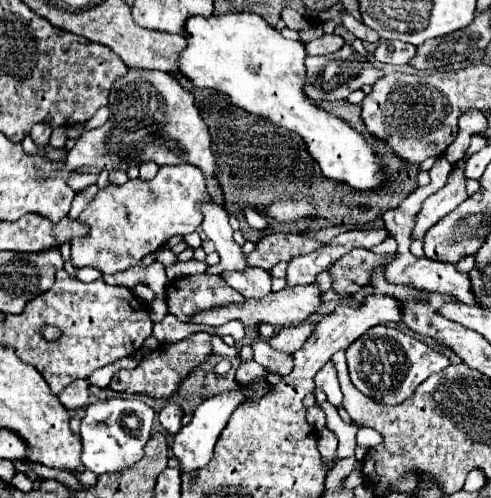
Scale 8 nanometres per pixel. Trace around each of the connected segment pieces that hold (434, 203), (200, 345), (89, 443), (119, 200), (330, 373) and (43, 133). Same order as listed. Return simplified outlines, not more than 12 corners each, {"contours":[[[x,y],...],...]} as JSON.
{"contours":[[[467,155],[449,173],[447,185],[425,199],[413,237],[423,239],[447,213],[469,197]],[[211,335],[159,345],[109,387],[169,397],[211,355]],[[99,399],[81,417],[83,465],[101,475],[139,461],[155,411]],[[191,165],[107,185],[79,215],[75,267],[117,273],[199,229]],[[329,363],[319,371],[315,385],[325,391],[335,407],[341,405],[335,365]],[[41,121],[31,129],[37,143],[47,143],[51,137],[51,123]]]}

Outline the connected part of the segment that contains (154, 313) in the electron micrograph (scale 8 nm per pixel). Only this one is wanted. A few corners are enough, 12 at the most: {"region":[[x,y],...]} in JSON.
{"region":[[155,295],[149,304],[153,323],[162,321],[168,313],[165,297]]}

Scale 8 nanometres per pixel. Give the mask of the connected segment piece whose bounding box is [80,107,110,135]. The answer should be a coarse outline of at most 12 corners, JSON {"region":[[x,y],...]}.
{"region":[[100,108],[85,122],[80,135],[97,128],[109,119],[109,108]]}

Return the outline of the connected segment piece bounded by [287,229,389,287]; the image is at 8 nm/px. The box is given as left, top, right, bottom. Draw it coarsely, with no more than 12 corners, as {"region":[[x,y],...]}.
{"region":[[353,229],[289,261],[287,285],[309,285],[353,247],[375,247],[387,229]]}

